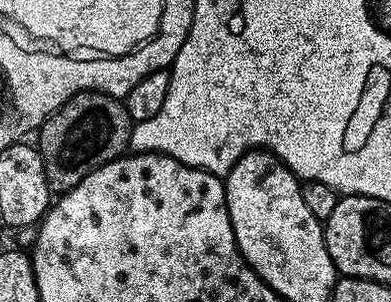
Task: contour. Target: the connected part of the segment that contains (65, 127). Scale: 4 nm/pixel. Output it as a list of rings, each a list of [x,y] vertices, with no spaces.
[[[79,92],[40,125],[41,137],[35,140],[45,163],[50,193],[70,192],[100,164],[116,160],[126,151],[131,135],[131,117],[120,99],[103,92]]]

